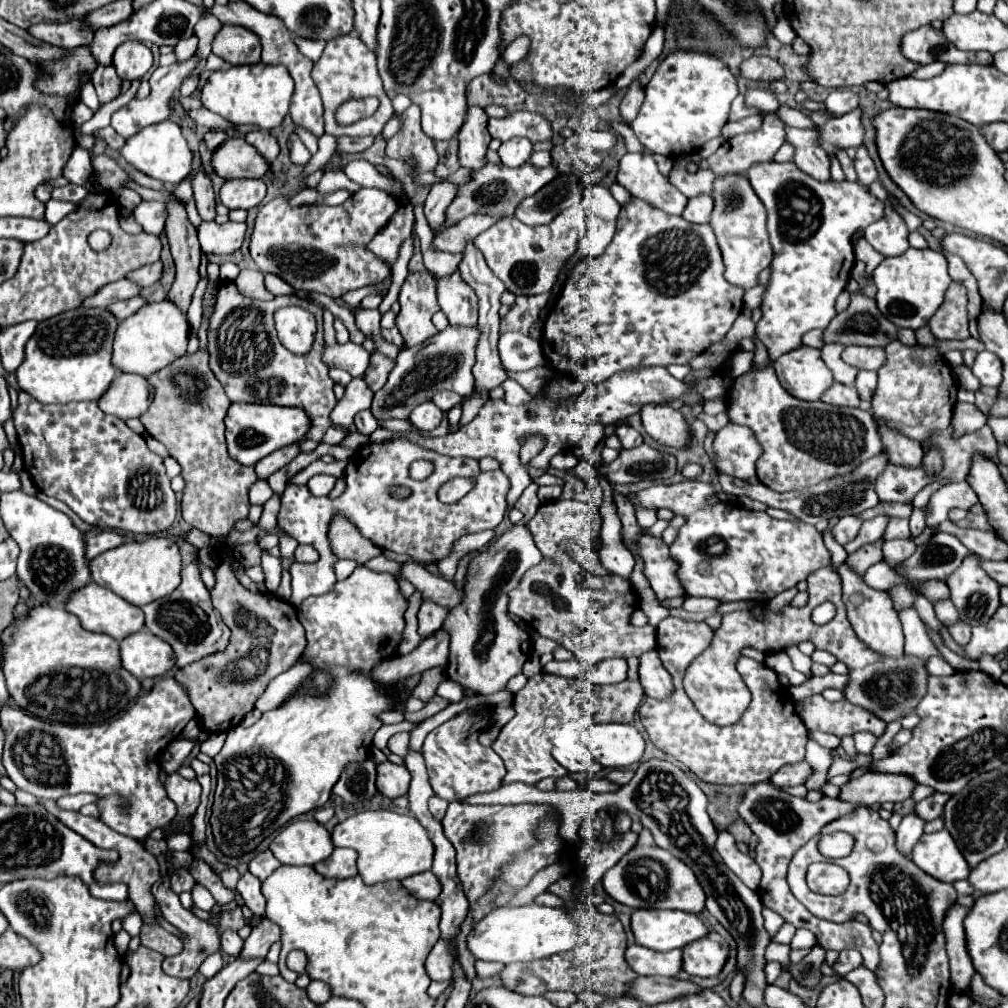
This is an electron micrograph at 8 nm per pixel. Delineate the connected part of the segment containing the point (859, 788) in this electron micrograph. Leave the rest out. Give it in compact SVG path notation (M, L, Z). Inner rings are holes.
M863 773L841 787L839 799L855 805L875 805L885 801L905 801L911 797L915 783L909 777L889 775L889 773Z

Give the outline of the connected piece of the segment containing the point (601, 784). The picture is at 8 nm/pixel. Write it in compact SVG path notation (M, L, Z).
M591 779L585 789L593 791L593 793L607 793L607 791L617 791L619 787L617 785L609 785L609 781L605 781L605 779Z

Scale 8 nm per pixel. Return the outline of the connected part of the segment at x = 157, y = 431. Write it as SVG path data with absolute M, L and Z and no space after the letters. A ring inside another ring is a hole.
M197 351L195 355L185 355L179 357L177 361L173 361L173 365L167 365L165 369L153 373L149 377L149 383L153 383L153 387L157 389L155 399L151 403L151 407L147 409L147 413L141 417L141 423L145 425L147 433L151 437L155 437L157 441L161 441L169 455L181 465L181 477L185 481L185 489L183 489L183 497L179 503L181 515L183 519L195 527L201 529L207 535L217 535L217 537L225 537L235 521L239 521L241 517L247 517L249 513L249 485L253 485L257 481L255 469L253 467L245 467L237 461L233 461L227 453L225 447L225 413L231 405L229 397L225 395L225 391L221 389L221 383L213 377L209 365L209 355L207 351Z

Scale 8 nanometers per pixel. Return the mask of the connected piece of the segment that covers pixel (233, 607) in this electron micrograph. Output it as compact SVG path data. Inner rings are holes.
M221 563L215 573L217 585L211 591L213 607L219 609L225 625L231 627L231 643L225 653L195 661L175 673L175 679L189 689L191 703L201 719L201 725L209 733L229 731L241 723L245 713L255 707L255 701L263 695L267 683L295 665L297 655L303 653L305 629L297 619L297 609L269 593L247 591L233 575L229 563Z

